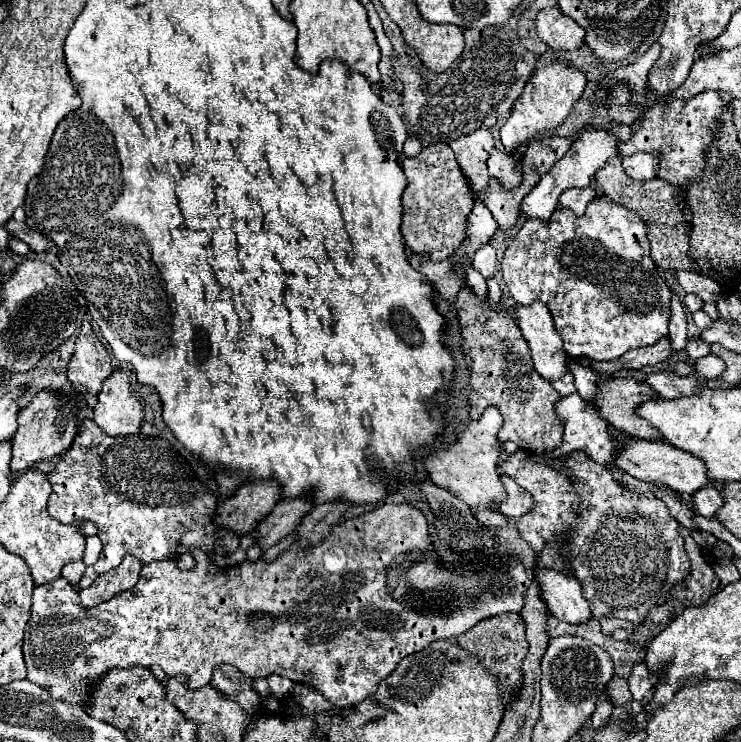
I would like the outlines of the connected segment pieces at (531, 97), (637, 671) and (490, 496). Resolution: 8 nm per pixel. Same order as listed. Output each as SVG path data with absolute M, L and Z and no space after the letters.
M554 62L546 68L540 68L524 86L522 96L516 100L510 118L506 120L506 124L500 130L500 140L506 148L506 152L518 154L526 148L528 140L534 140L534 138L548 134L554 128L562 126L564 120L568 118L574 102L582 96L584 86L586 86L586 76L580 70L570 68L564 62Z
M638 662L632 668L632 676L628 678L628 686L630 686L630 692L632 692L634 700L644 702L656 686L656 676L652 672L648 672L644 662Z
M486 408L484 414L478 420L472 420L468 426L464 426L462 434L454 444L448 444L446 448L440 448L426 460L426 470L430 474L430 480L466 502L470 508L490 508L496 506L500 500L504 500L506 492L498 474L498 458L502 444L498 442L498 428L502 424L502 416L498 408Z

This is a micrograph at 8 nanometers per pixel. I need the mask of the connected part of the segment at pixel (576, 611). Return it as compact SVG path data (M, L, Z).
M540 570L540 592L548 610L568 622L568 624L584 624L584 620L592 618L592 610L582 596L582 588L574 578L568 578L556 570Z

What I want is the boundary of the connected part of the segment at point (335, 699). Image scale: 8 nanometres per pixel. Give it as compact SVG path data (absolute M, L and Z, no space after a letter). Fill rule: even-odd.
M382 504L366 514L344 520L342 524L332 526L330 534L324 538L324 542L320 546L314 546L308 550L298 550L298 552L294 548L290 548L290 550L282 552L272 564L258 560L258 562L242 562L238 566L232 566L232 570L216 568L208 562L208 554L202 552L200 548L194 550L194 558L196 558L196 568L192 568L192 570L180 570L176 560L150 562L150 564L142 566L140 578L134 588L130 588L128 592L120 592L120 596L114 596L112 600L98 604L96 608L84 608L80 604L78 592L64 578L58 578L52 584L36 586L32 592L32 618L24 632L24 660L26 660L26 668L28 668L26 678L30 682L42 686L44 690L48 690L48 694L54 700L68 700L70 704L76 704L88 712L88 700L92 698L92 688L96 684L100 684L100 676L108 674L112 668L160 666L164 670L166 678L186 676L186 686L190 690L198 690L198 688L210 684L214 668L220 668L222 664L232 664L250 678L266 678L268 674L278 674L278 676L290 678L298 684L310 684L332 704L348 706L348 704L358 704L360 700L368 698L376 690L378 682L382 678L386 678L404 656L426 648L430 642L460 636L466 630L470 630L480 618L496 616L502 612L520 612L524 592L528 590L528 586L532 582L532 580L528 580L526 568L516 558L508 558L508 568L484 568L480 554L476 554L476 556L472 554L472 556L464 556L464 562L456 568L456 572L440 568L436 562L430 538L428 538L426 518L418 508L412 508L408 504ZM326 554L328 556L334 554L334 562L336 562L334 568L326 566L326 562L324 562Z

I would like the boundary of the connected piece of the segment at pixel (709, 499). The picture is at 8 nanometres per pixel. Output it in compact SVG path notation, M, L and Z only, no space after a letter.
M702 488L692 496L692 502L696 504L696 512L700 516L714 516L716 508L720 508L720 504L724 504L724 498L720 496L720 490L716 488Z

